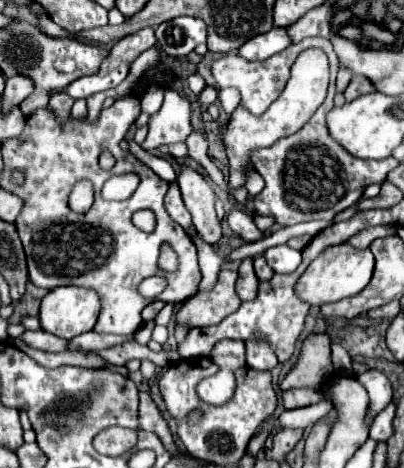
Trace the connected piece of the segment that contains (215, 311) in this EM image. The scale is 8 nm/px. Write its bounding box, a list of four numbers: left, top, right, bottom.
[176,271,242,343]

